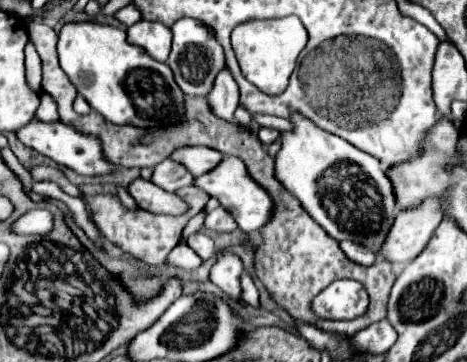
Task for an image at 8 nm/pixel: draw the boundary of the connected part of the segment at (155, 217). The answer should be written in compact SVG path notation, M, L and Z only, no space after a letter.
M38 166L32 170L32 178L34 182L56 182L66 194L70 196L78 196L78 198L84 198L90 212L92 212L92 218L96 222L96 226L100 228L102 236L110 242L114 242L118 248L122 248L124 252L136 256L138 260L144 260L148 264L160 264L166 260L168 252L180 242L182 238L182 230L184 226L188 224L190 218L194 218L200 210L204 210L206 202L208 202L208 194L202 192L200 188L194 188L194 186L186 186L186 188L180 188L176 190L176 196L180 196L186 204L188 204L188 210L180 216L168 216L168 214L154 214L154 212L146 212L146 210L130 210L126 208L120 198L116 194L96 194L96 196L90 196L90 194L84 194L80 192L74 184L70 184L66 180L66 176L58 170L58 168L48 168L48 166Z

